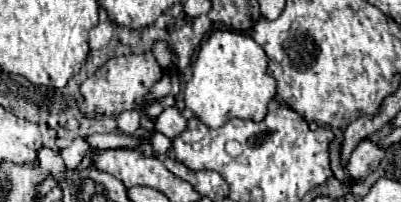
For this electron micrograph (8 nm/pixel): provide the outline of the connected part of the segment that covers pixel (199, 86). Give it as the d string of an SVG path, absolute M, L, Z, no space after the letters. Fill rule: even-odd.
M213 31L201 45L193 63L191 85L185 87L185 105L207 127L217 129L229 119L261 121L267 103L275 97L275 79L267 75L267 55L249 35L237 31Z

